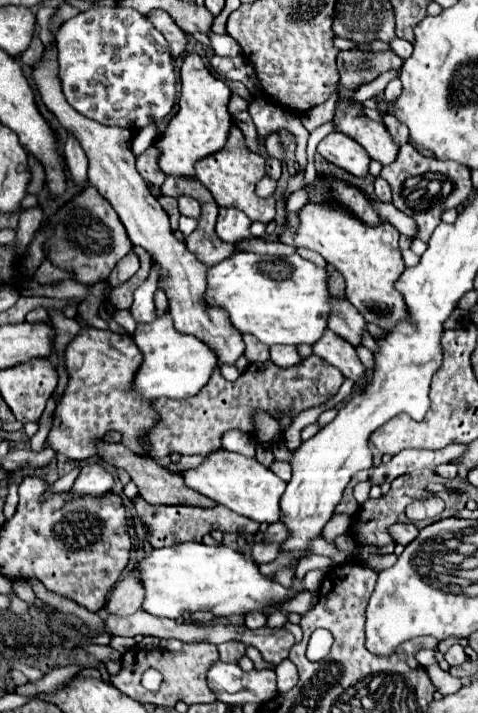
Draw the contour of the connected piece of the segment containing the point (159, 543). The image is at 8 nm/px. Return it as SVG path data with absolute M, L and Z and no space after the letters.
M143 498L135 500L135 510L139 520L143 522L143 528L147 532L147 540L153 548L163 548L163 546L173 546L177 542L201 542L205 534L213 530L221 532L237 532L237 534L257 534L259 524L253 522L251 518L233 514L225 506L215 506L215 508L193 508L193 506L153 506L147 504Z

